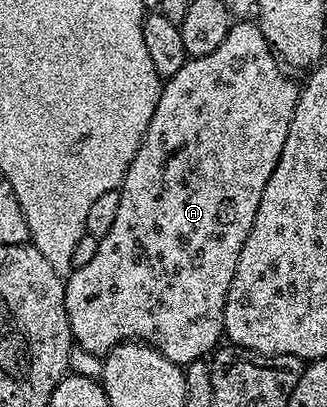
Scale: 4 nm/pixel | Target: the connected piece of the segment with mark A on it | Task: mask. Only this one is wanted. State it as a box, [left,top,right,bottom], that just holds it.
[64,19,300,366]

